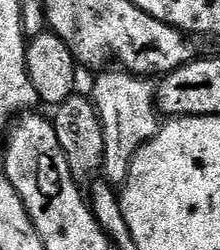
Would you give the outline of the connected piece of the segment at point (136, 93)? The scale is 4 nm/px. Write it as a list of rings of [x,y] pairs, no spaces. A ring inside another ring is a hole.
[[[106,69],[94,83],[92,102],[104,129],[104,161],[102,171],[111,184],[125,183],[134,155],[160,126],[160,112],[156,102],[156,87],[149,78],[133,75],[125,69]],[[118,70],[118,71],[114,71]],[[107,175],[107,176],[106,176]]]

